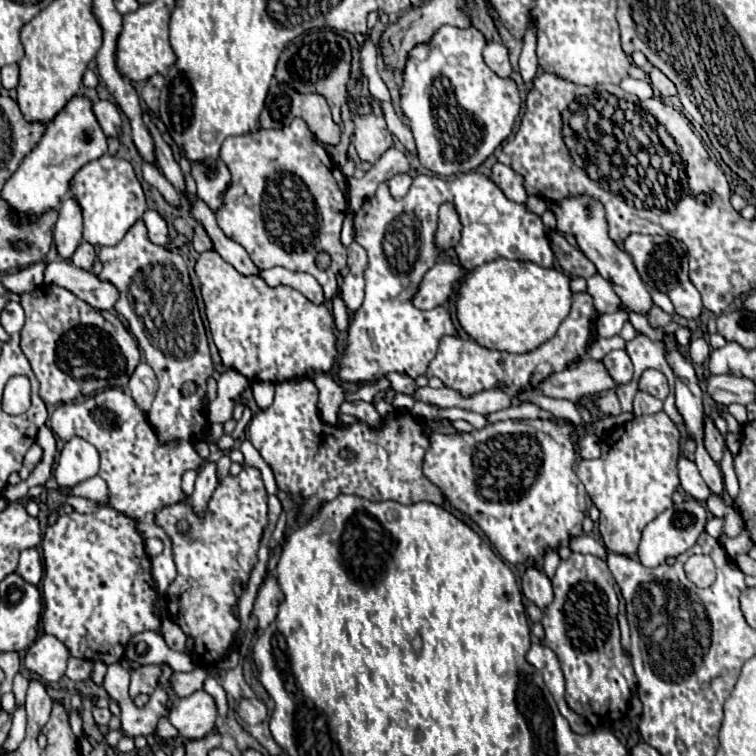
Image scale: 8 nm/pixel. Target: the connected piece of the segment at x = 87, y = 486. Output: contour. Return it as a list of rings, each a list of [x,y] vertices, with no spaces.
[[[92,476],[88,480],[82,480],[80,484],[76,484],[72,488],[72,494],[96,500],[100,506],[106,506],[106,502],[108,502],[108,486],[100,476]]]

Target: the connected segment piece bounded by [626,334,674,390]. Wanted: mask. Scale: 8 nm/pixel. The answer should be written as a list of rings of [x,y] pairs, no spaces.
[[[636,336],[634,340],[626,342],[626,352],[630,354],[632,362],[634,362],[634,370],[646,370],[646,368],[656,368],[662,370],[664,376],[670,382],[670,390],[674,390],[674,374],[672,368],[668,366],[666,358],[664,358],[664,342],[652,342],[648,336]]]

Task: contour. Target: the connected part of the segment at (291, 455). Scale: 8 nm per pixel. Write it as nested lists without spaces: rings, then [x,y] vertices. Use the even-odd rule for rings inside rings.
[[[308,378],[300,380],[288,380],[276,384],[276,396],[270,408],[260,410],[252,416],[248,426],[248,440],[254,444],[254,448],[260,452],[260,456],[270,464],[274,470],[278,488],[292,494],[302,494],[306,498],[306,504],[302,506],[302,516],[310,518],[318,504],[328,502],[336,498],[338,494],[356,494],[368,500],[396,500],[400,504],[414,504],[414,502],[434,502],[442,504],[444,496],[442,492],[422,474],[422,458],[428,450],[428,438],[422,432],[420,420],[414,420],[410,412],[398,410],[384,418],[380,428],[370,428],[366,422],[358,422],[352,426],[330,426],[320,420],[318,412],[319,392],[316,386]],[[340,448],[350,448],[356,458],[342,460],[338,456]]]

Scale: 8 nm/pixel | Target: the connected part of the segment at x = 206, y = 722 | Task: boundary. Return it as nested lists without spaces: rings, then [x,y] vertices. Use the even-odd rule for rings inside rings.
[[[204,690],[182,698],[170,712],[170,722],[184,738],[204,738],[216,724],[216,702]]]

